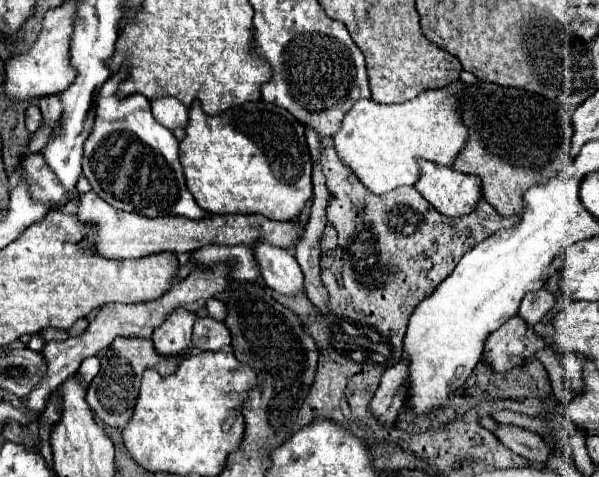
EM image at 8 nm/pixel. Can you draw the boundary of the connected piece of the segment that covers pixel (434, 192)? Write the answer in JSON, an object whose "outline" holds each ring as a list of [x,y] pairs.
{"outline":[[[420,159],[418,165],[420,177],[414,187],[442,215],[466,215],[482,197],[478,177],[454,171],[452,167],[430,163],[426,159]]]}

